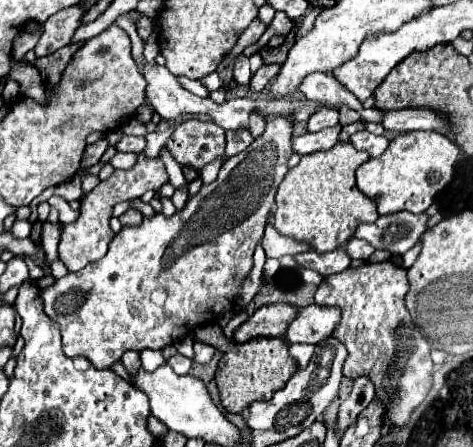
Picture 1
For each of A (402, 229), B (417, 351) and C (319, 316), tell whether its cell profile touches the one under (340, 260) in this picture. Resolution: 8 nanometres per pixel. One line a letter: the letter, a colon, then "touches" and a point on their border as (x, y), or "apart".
A: apart
B: touches (336, 273)
C: apart

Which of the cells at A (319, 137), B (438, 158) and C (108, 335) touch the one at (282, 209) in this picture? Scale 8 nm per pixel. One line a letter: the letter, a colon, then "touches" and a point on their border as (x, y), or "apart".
A: touches (322, 150)
B: touches (361, 190)
C: touches (277, 189)

